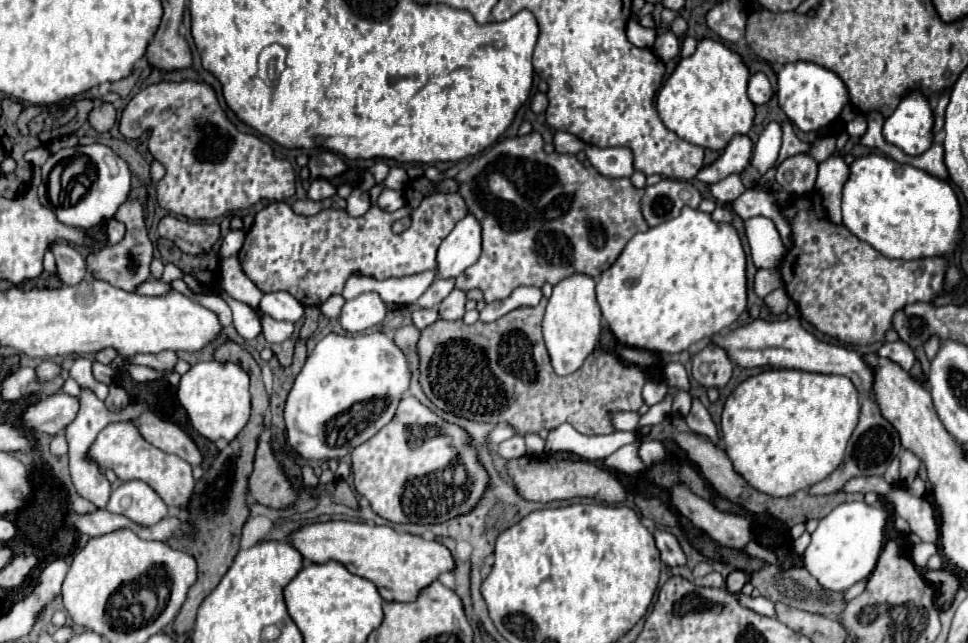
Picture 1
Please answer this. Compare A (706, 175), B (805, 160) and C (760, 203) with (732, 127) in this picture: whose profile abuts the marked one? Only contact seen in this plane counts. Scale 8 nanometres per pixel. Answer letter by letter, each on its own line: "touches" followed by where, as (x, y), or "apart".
A: touches (732, 138)
B: apart
C: apart

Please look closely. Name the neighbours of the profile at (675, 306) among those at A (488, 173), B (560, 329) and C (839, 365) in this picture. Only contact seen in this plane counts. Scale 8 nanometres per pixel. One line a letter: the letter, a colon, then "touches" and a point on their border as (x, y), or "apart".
A: touches (621, 251)
B: touches (598, 303)
C: touches (717, 334)

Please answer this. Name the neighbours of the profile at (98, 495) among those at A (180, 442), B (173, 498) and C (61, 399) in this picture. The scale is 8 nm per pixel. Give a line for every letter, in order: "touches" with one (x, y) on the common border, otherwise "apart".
A: touches (139, 415)
B: touches (105, 427)
C: touches (74, 416)

